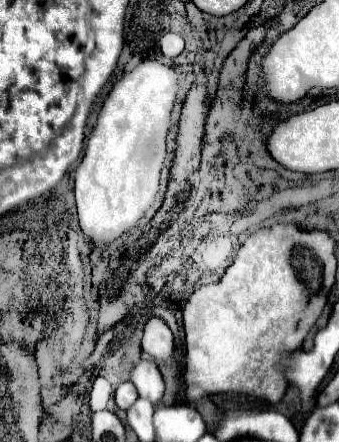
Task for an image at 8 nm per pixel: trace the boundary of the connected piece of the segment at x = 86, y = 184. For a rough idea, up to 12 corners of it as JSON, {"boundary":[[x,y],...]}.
{"boundary":[[145,59],[107,95],[75,171],[111,243],[153,205],[177,73]]}

